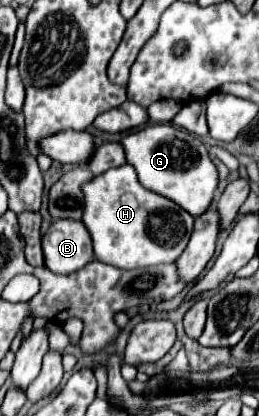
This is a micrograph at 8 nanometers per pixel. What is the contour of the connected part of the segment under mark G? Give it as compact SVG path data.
M155 123L131 135L125 135L119 143L123 145L125 159L129 165L135 167L143 187L173 199L193 217L207 211L209 203L213 203L213 193L217 189L219 177L207 153L207 147L201 143L199 137L189 135L179 127L173 127L171 123Z

